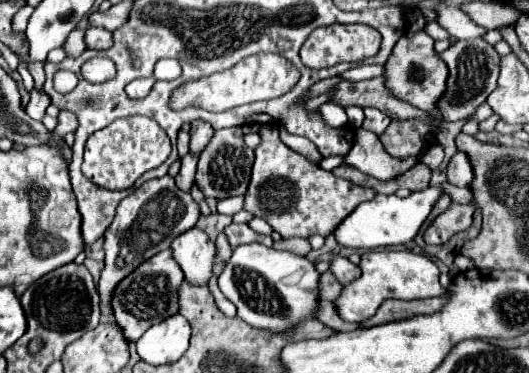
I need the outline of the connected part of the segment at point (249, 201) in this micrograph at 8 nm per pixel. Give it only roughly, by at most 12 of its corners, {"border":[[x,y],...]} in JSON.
{"border":[[261,125],[245,209],[281,237],[327,237],[373,189]]}

